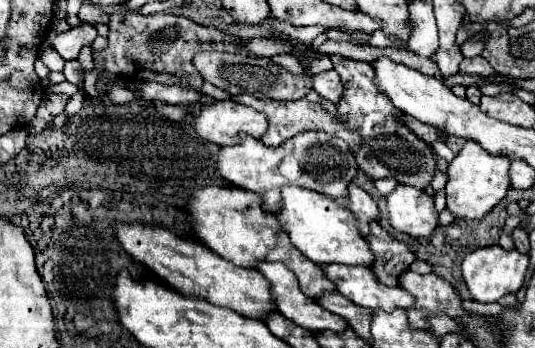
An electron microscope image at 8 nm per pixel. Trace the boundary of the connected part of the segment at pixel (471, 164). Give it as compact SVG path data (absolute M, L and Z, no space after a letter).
M466 142L458 156L448 166L448 182L446 182L446 200L448 210L456 220L478 220L484 218L510 188L508 178L510 160L504 156L490 156L476 142Z

